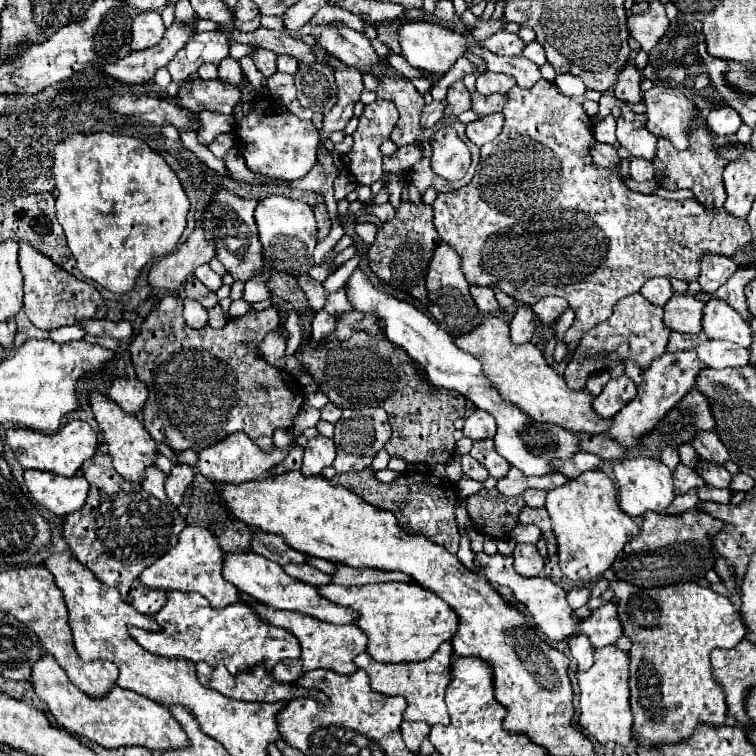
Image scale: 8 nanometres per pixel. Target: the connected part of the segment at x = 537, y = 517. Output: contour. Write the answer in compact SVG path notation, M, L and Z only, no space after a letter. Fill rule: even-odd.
M525 506L521 512L519 512L519 522L521 524L535 524L541 528L541 534L547 542L547 552L549 552L549 558L557 554L557 542L553 538L553 532L551 532L551 526L549 526L549 516L545 514L545 508L529 508Z

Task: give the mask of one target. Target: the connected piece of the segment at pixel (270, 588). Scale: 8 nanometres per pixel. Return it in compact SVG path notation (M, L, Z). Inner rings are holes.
M227 552L225 562L223 562L223 578L227 582L231 582L237 590L247 592L249 596L257 598L259 602L279 608L279 610L293 610L293 612L307 614L307 616L313 616L313 618L319 618L325 622L335 622L335 624L351 624L357 618L357 614L353 614L353 610L345 610L345 608L321 598L317 594L315 586L309 586L301 580L291 578L289 574L283 572L283 568L277 562L271 562L255 552Z

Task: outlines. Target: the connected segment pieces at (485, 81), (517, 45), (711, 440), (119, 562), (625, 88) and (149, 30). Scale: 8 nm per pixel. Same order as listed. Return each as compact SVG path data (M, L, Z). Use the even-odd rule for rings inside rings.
M483 72L477 76L477 92L479 94L505 94L513 86L513 76L497 74L497 72Z
M501 30L501 32L493 34L491 38L487 38L487 40L483 42L483 46L489 48L489 50L495 54L517 58L522 56L525 42L523 42L517 34L511 34L511 32Z
M697 430L693 434L693 448L697 450L697 454L701 458L709 458L711 462L725 462L729 460L729 454L725 450L725 446L721 444L721 440L717 438L715 432L709 430Z
M101 450L83 462L81 472L89 482L89 496L81 510L63 518L63 536L71 554L91 568L99 582L117 588L125 602L141 610L143 586L137 582L137 576L151 566L153 546L175 546L179 532L187 526L185 518L177 512L177 506L169 504L165 494L163 486L167 474L163 474L157 466L149 466L143 480L129 482L113 470L111 456ZM95 564L99 564L99 570L93 568Z
M627 62L625 68L619 72L617 76L617 84L615 84L615 98L623 100L623 102L639 102L641 100L641 72L637 70L637 66L633 62Z
M149 12L149 14L139 14L133 18L133 40L131 40L131 50L145 50L155 46L161 36L163 36L163 20L159 12Z

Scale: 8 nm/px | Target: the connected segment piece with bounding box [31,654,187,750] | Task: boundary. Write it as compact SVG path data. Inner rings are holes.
M43 654L39 660L33 662L31 684L35 688L35 694L49 706L53 718L63 730L75 736L85 736L105 748L137 744L147 746L149 750L163 750L187 746L185 732L181 730L179 722L173 720L165 706L157 706L157 702L145 696L137 696L133 690L125 690L117 684L103 698L83 694L69 682L65 670L49 654Z

